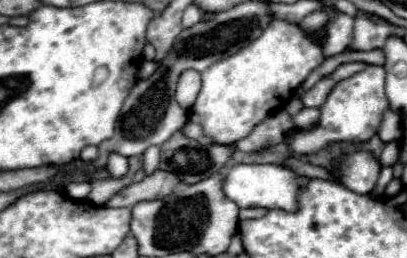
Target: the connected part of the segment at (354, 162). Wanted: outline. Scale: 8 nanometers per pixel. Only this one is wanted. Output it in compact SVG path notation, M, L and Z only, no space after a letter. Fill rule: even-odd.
M355 152L345 156L337 170L341 184L357 194L371 194L381 172L381 164L371 152Z

